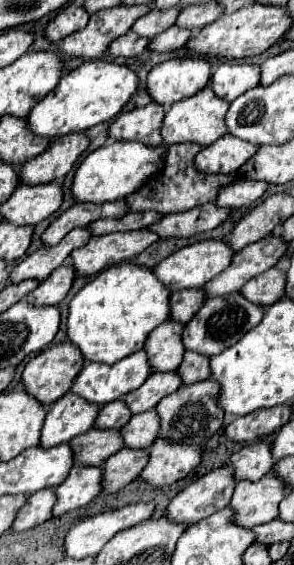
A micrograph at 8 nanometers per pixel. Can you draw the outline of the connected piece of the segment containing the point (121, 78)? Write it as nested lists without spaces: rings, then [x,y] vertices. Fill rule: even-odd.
[[[87,60],[75,70],[61,76],[59,84],[33,106],[25,118],[25,128],[43,138],[57,138],[65,134],[83,132],[95,124],[109,122],[129,102],[137,88],[137,76],[121,64],[105,60]]]

